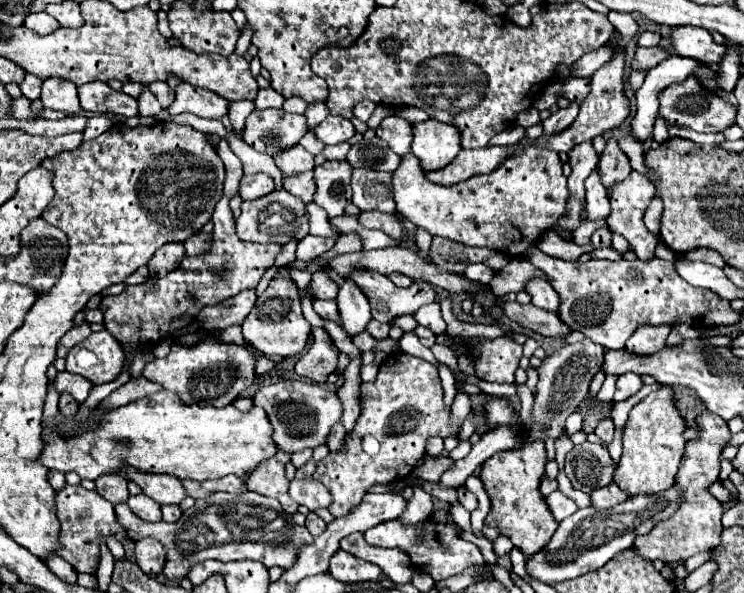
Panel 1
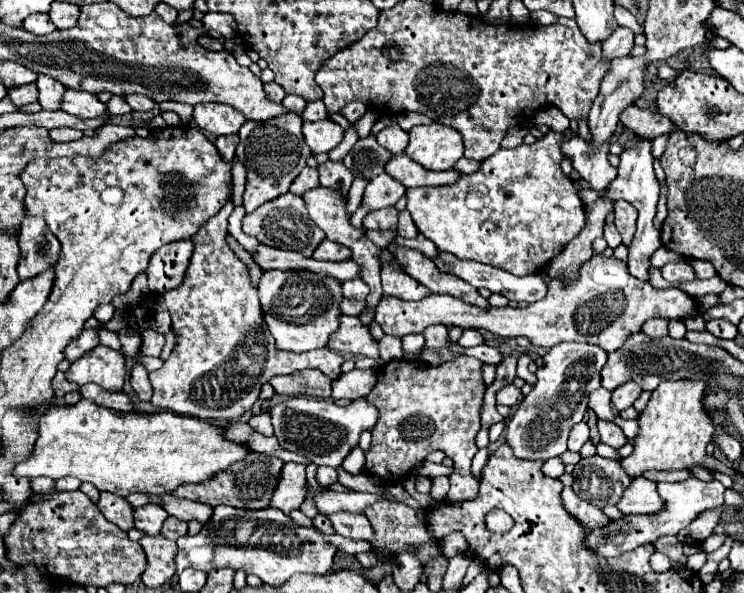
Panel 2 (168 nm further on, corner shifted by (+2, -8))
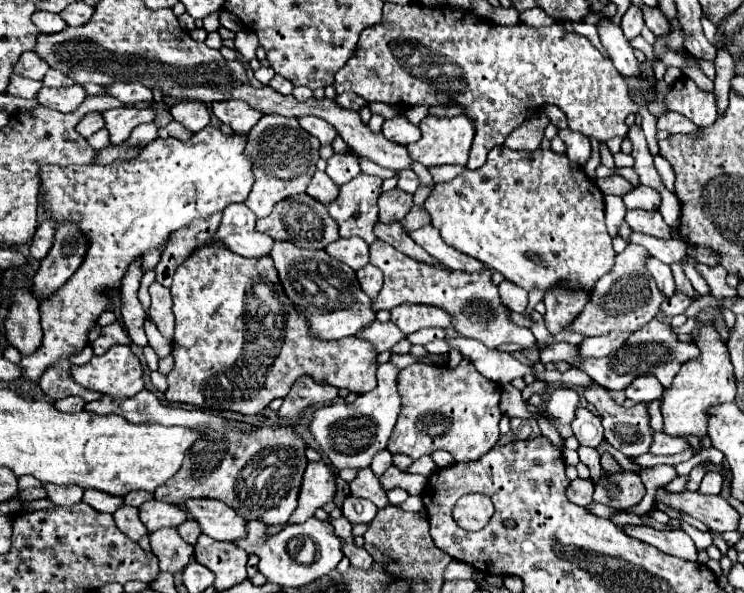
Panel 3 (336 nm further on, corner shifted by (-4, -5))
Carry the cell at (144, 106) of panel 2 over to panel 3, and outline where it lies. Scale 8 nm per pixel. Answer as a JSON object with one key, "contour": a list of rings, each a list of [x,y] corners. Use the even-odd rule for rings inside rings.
{"contour":[[[109,83],[103,87],[107,95],[119,99],[121,103],[137,103],[137,101],[153,101],[151,89],[139,83]]]}

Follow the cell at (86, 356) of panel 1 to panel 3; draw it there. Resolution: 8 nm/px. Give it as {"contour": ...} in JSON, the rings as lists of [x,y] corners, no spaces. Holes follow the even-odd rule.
{"contour":[[[115,345],[115,347],[109,349],[105,355],[101,355],[101,357],[95,355],[89,363],[85,363],[85,365],[81,365],[81,367],[73,365],[73,367],[71,367],[71,377],[73,377],[73,381],[79,383],[81,387],[91,389],[91,391],[99,391],[99,393],[109,395],[109,397],[113,397],[113,399],[133,397],[133,395],[137,395],[139,391],[145,389],[141,361],[137,359],[137,355],[131,351],[129,345]]]}

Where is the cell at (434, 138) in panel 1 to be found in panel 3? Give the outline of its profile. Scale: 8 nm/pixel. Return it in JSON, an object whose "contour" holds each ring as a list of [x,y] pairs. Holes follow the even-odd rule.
{"contour":[[[427,115],[421,123],[419,129],[423,133],[423,137],[413,143],[407,145],[407,153],[413,161],[423,163],[425,167],[431,165],[467,165],[467,157],[469,157],[469,149],[473,143],[473,135],[475,135],[475,121],[469,115],[457,115],[457,117],[435,117],[435,115]]]}

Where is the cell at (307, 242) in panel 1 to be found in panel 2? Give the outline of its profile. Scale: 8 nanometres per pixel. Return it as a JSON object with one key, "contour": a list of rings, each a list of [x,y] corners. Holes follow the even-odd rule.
{"contour":[[[323,240],[323,242],[315,248],[313,258],[315,258],[315,260],[331,260],[331,262],[347,260],[347,258],[351,258],[351,250],[345,248],[345,246],[341,246],[341,244],[335,244],[335,242]]]}

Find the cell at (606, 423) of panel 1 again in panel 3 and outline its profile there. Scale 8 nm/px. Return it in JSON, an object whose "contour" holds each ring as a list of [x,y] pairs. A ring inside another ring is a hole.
{"contour":[[[587,385],[585,391],[583,391],[583,397],[587,399],[587,403],[595,405],[595,409],[601,413],[601,421],[603,421],[603,429],[605,429],[605,441],[609,441],[615,449],[619,449],[627,457],[643,455],[643,453],[649,451],[655,431],[649,425],[647,403],[637,403],[631,409],[625,409],[623,405],[617,405],[609,397],[609,391],[601,389],[601,385]]]}

